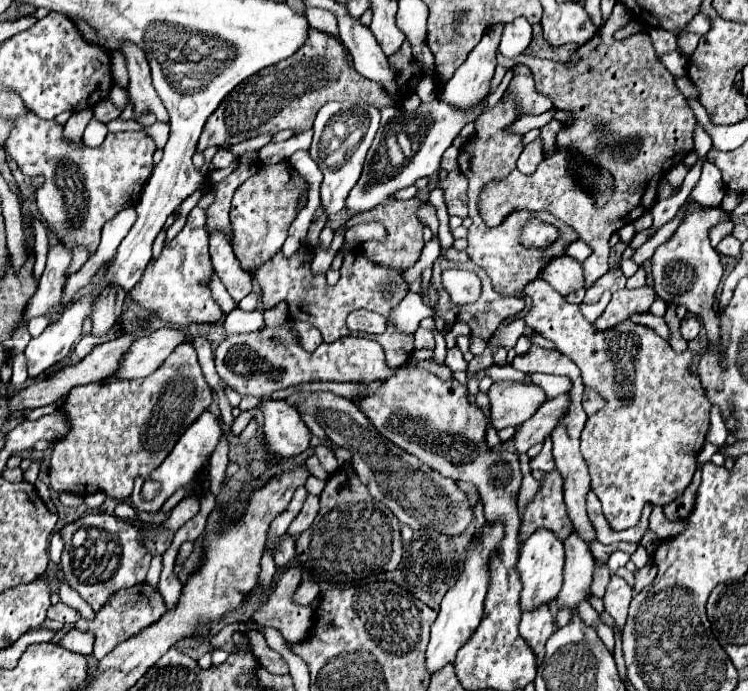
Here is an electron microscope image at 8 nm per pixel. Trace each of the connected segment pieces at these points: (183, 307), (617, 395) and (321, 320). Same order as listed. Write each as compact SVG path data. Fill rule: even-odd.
M195 207L185 227L179 235L163 247L161 257L147 265L141 281L131 289L131 299L137 301L141 307L151 309L169 325L187 327L189 323L213 323L217 321L223 311L213 301L209 291L209 279L213 275L213 265L209 257L209 243L207 243L207 213L201 207Z
M533 279L531 283L527 283L523 293L533 299L533 307L525 315L527 327L535 327L539 335L553 341L563 355L573 359L581 369L583 383L607 401L601 411L587 419L581 433L581 453L591 473L591 489L603 505L607 523L617 531L629 529L639 521L645 503L667 505L675 497L679 497L691 483L697 469L697 455L709 431L711 403L707 403L707 395L703 395L699 377L691 371L695 355L691 349L677 353L669 345L669 341L659 337L651 327L645 325L633 327L633 331L623 333L595 331L593 327L585 327L585 317L581 315L579 307L567 303L543 279Z
M305 245L301 247L293 257L285 259L281 253L277 253L273 259L269 259L265 265L261 265L259 269L253 271L253 277L257 279L257 283L261 285L261 291L263 291L263 307L269 309L273 307L275 303L279 301L285 301L289 305L289 317L293 321L309 321L311 325L315 325L323 339L327 343L339 339L339 337L347 337L349 335L349 329L345 325L345 317L349 315L351 309L371 309L371 311L377 311L381 315L389 315L391 307L397 305L399 301L407 294L409 291L409 286L401 279L401 269L385 269L385 267L379 267L377 263L371 263L371 259L367 259L365 255L355 254L353 252L349 253L343 260L342 266L340 268L340 279L333 287L327 287L325 283L325 273L321 275L311 275L309 267L311 267L311 259L313 259L313 253L311 249Z

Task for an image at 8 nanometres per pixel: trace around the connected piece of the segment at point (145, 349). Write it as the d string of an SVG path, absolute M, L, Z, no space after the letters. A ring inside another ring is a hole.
M159 327L149 335L139 337L129 351L123 355L121 369L117 371L119 379L135 379L151 375L169 355L171 351L183 343L183 335L187 335L181 327Z

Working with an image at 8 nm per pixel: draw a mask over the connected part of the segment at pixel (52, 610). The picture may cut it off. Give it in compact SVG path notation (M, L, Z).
M57 603L57 605L51 605L51 607L49 607L47 617L49 617L49 619L57 619L57 621L65 623L65 625L67 625L67 629L71 629L71 627L73 627L73 621L75 621L79 615L77 615L77 611L75 611L75 609L71 609L71 607L63 605L63 603Z

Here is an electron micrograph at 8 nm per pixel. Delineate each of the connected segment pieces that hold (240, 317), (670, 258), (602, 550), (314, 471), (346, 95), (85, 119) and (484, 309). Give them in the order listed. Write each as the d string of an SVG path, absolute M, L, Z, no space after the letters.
M235 307L231 313L227 313L225 321L223 321L223 333L235 335L235 333L245 333L245 331L255 331L265 327L265 319L263 319L263 311L255 309L251 313L241 311L239 307Z
M689 199L685 205L685 215L681 225L673 233L673 237L657 247L655 255L651 257L651 269L655 279L655 293L665 303L685 305L687 311L697 313L707 333L708 344L711 348L720 346L720 319L713 309L713 295L721 281L723 267L719 261L719 253L709 243L709 231L719 225L721 221L729 221L729 213L719 207L705 207L697 201Z
M593 541L593 543L591 543L591 553L593 553L595 561L599 561L601 565L605 565L607 559L609 559L609 555L611 555L613 551L621 549L619 545L625 545L625 543L617 543L617 545L601 545L599 541Z
M311 455L307 461L305 461L305 465L307 465L307 469L311 471L311 475L315 475L315 477L319 477L319 479L327 479L329 475L323 471L323 467L321 467L321 463L319 463L319 459L315 457L315 455Z
M311 29L309 43L295 55L251 75L251 79L245 79L227 95L227 99L223 99L219 109L205 123L197 151L201 153L209 145L223 147L241 143L257 135L275 135L283 129L291 129L293 133L309 131L317 111L327 101L365 101L377 109L395 105L379 83L363 79L353 65L347 65L347 53L349 51L335 35Z
M91 109L75 111L71 115L71 119L63 125L63 137L65 137L65 141L75 143L75 145L83 143L83 131L85 131L87 123L91 121L91 117L93 117L93 111Z
M439 257L439 259L435 261L435 265L433 265L433 277L431 277L433 289L437 291L435 315L437 315L439 319L443 319L447 325L455 325L455 323L467 323L467 325L471 327L471 335L475 335L475 337L481 337L483 341L489 341L489 337L495 333L497 325L499 325L499 323L501 323L505 317L509 317L509 315L513 315L513 313L519 313L519 311L525 307L525 301L523 301L521 297L513 297L513 295L501 295L501 293L493 291L493 287L491 287L491 280L485 273L484 269L477 266L473 262L457 265L468 265L466 268L470 271L473 271L480 278L482 294L484 294L484 297L479 297L475 303L471 303L471 305L465 305L465 307L457 307L457 305L453 305L453 303L449 301L449 295L447 295L447 293L443 291L443 287L439 285L441 271L445 271L445 269L451 269L453 265L451 265L451 261L447 261L445 257Z

